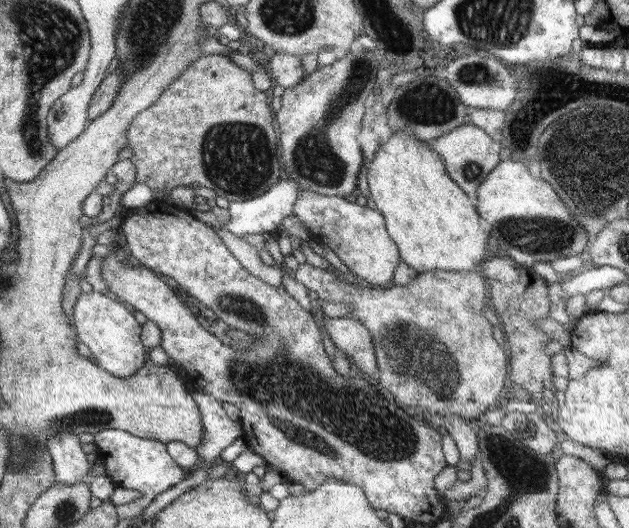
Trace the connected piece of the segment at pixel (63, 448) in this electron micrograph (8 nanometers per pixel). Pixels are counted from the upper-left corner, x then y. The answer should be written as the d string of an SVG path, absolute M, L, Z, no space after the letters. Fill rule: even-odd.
M59 434L49 438L45 446L51 455L56 483L72 486L86 479L90 466L86 462L86 454L80 450L76 434Z

